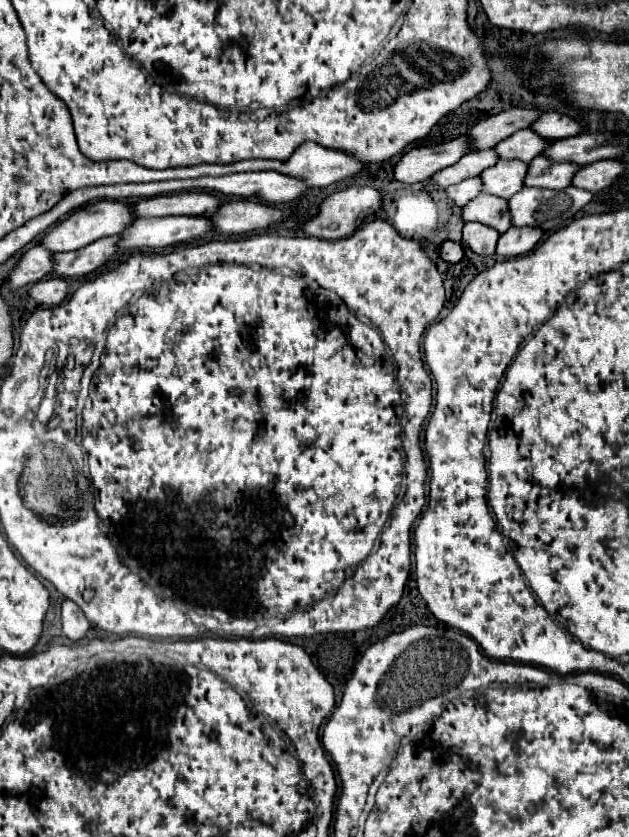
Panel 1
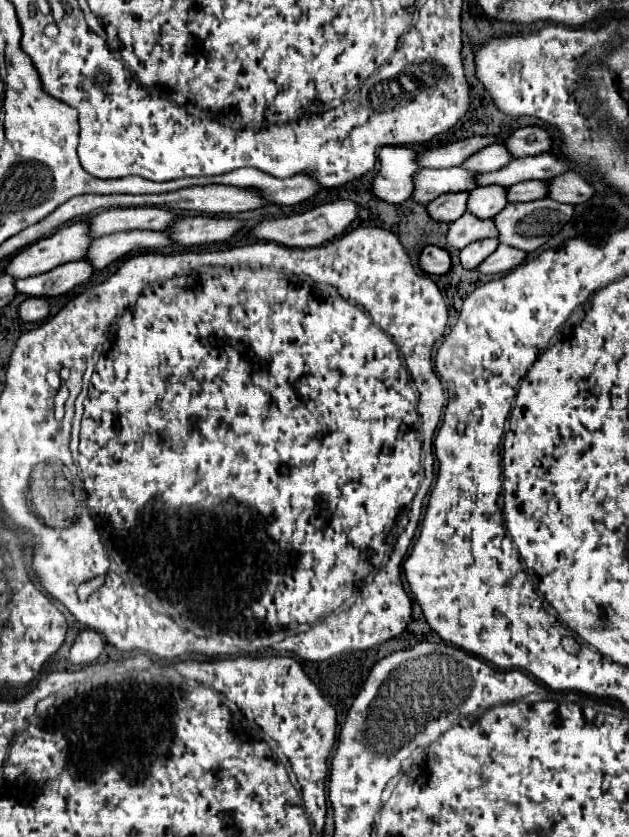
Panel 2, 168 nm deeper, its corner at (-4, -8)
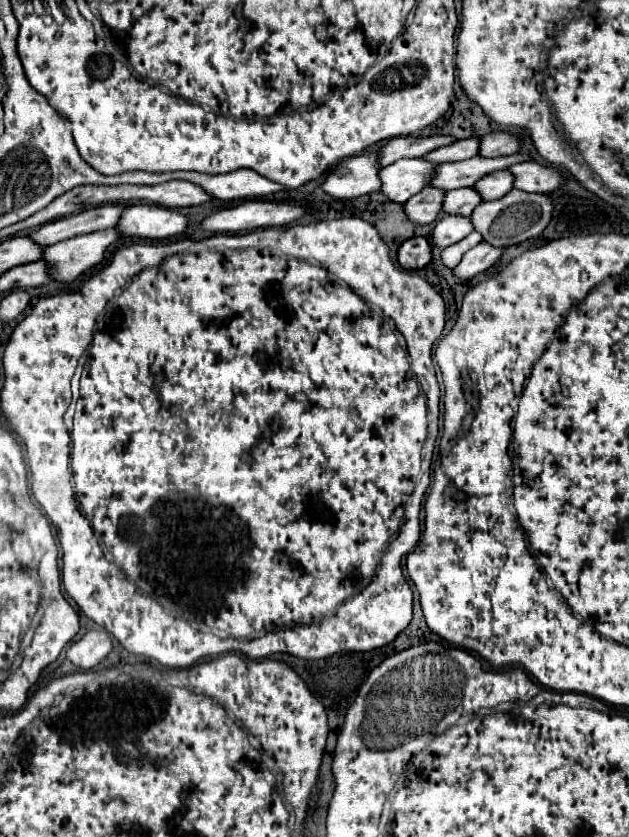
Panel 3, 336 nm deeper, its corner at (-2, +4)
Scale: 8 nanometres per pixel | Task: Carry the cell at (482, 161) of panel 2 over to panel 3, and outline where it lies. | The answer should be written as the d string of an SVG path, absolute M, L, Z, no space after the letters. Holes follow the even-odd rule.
M465 138L465 140L457 140L451 146L443 146L437 148L435 152L429 152L427 156L423 156L425 160L431 160L435 164L443 164L443 162L457 162L463 158L473 158L479 152L479 144L481 138Z

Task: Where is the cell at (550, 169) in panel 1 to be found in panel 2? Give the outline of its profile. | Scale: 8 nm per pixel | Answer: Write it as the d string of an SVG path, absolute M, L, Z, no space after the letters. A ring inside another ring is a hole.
M527 180L507 188L507 202L531 202L539 198L545 198L545 182L541 180Z

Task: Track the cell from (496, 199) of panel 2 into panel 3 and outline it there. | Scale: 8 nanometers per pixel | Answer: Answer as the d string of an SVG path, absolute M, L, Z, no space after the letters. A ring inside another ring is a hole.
M459 188L453 192L447 192L443 200L443 210L449 214L461 214L461 216L471 216L473 208L481 204L481 194L475 188Z

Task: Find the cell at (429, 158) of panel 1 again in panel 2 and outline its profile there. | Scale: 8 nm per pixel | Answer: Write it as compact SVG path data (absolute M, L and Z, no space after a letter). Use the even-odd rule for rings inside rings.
M381 148L379 150L379 172L373 178L371 192L375 198L389 202L389 204L401 204L411 196L411 176L419 170L415 164L417 152L411 148Z

